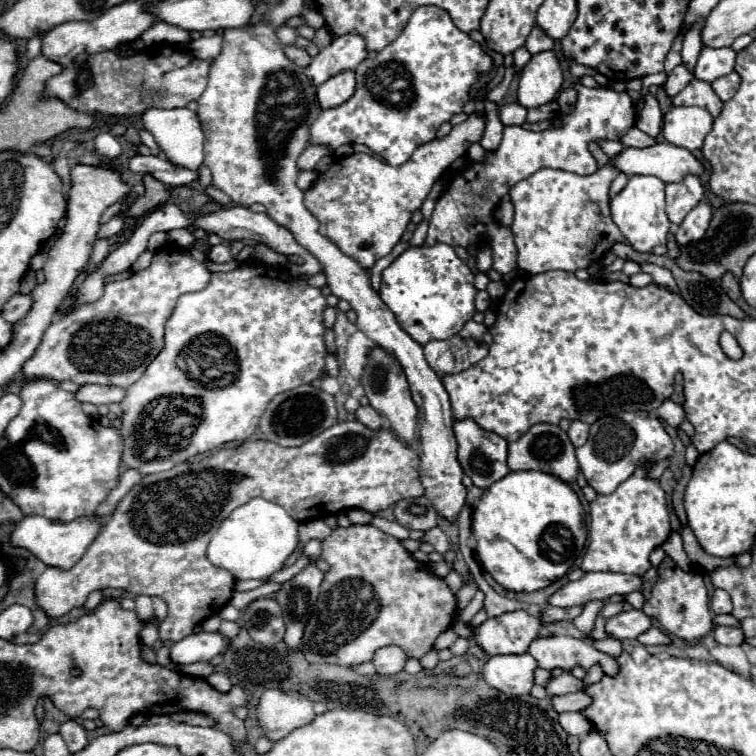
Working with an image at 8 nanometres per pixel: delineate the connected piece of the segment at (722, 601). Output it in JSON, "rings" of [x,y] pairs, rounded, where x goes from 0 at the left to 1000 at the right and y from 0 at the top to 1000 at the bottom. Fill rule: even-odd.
{"rings":[[[946,779],[943,790],[940,790],[940,806],[943,806],[946,811],[967,811],[970,798],[967,798],[964,784],[956,782],[956,779]]]}

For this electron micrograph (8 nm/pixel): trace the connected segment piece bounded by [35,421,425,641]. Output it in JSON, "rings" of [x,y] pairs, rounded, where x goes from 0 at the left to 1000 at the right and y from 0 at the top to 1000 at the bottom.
{"rings":[[[454,557],[454,560],[438,562],[435,567],[430,567],[427,573],[422,573],[422,578],[414,578],[411,583],[406,583],[406,586],[398,589],[398,591],[369,591],[369,589],[364,589],[364,586],[358,586],[358,583],[324,583],[324,586],[316,589],[316,591],[298,591],[298,594],[290,594],[287,599],[282,599],[282,602],[276,602],[276,604],[269,604],[269,607],[263,607],[263,610],[245,610],[245,612],[231,615],[231,618],[224,620],[224,623],[192,628],[192,631],[160,660],[160,665],[155,668],[155,673],[149,676],[149,681],[142,687],[139,697],[134,700],[131,710],[123,716],[123,721],[115,726],[115,731],[110,734],[110,739],[107,739],[102,747],[97,747],[97,750],[89,753],[89,755],[86,755],[86,753],[78,753],[78,750],[62,750],[62,753],[52,761],[49,774],[46,774],[49,798],[52,798],[52,803],[54,803],[67,819],[73,819],[73,816],[81,816],[81,813],[91,811],[91,808],[99,806],[99,803],[110,803],[110,798],[112,798],[112,792],[115,792],[115,787],[118,787],[120,782],[136,782],[136,779],[144,779],[144,776],[147,776],[147,779],[157,776],[157,779],[163,779],[163,782],[168,782],[168,784],[176,784],[176,787],[213,790],[213,792],[218,792],[218,798],[221,798],[221,819],[212,825],[210,841],[216,848],[239,848],[242,843],[253,840],[253,835],[255,835],[258,827],[263,827],[269,819],[274,819],[274,816],[279,816],[279,813],[287,813],[290,806],[295,806],[298,798],[306,792],[308,774],[311,774],[311,763],[308,763],[306,758],[300,758],[298,753],[290,753],[290,750],[279,747],[279,745],[274,742],[274,737],[271,737],[271,726],[274,726],[274,718],[279,716],[282,702],[290,700],[290,694],[303,684],[303,679],[306,679],[308,673],[324,668],[329,660],[335,660],[335,657],[348,657],[348,660],[353,660],[353,663],[358,663],[358,665],[366,665],[366,668],[377,671],[380,679],[382,679],[390,689],[401,692],[401,689],[411,689],[411,687],[430,687],[430,684],[446,681],[446,679],[451,679],[451,676],[456,676],[456,673],[483,673],[483,676],[488,676],[488,679],[496,681],[499,676],[507,676],[507,673],[522,668],[522,665],[530,663],[530,660],[557,657],[560,652],[562,652],[562,649],[560,649],[560,642],[557,642],[557,636],[554,636],[554,602],[552,602],[541,589],[533,589],[530,583],[522,583],[522,575],[520,575],[515,567],[504,567],[501,573],[491,573],[491,567],[485,567],[485,565],[483,565],[480,560],[475,560],[475,557]]]}

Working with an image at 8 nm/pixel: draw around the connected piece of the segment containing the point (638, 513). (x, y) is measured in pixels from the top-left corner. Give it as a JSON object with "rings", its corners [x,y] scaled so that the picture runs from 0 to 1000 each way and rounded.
{"rings":[[[848,610],[840,620],[840,626],[824,636],[808,655],[790,655],[787,663],[782,663],[782,697],[779,697],[779,724],[776,724],[776,731],[771,737],[771,745],[769,745],[769,755],[811,755],[811,758],[835,758],[835,761],[851,761],[856,753],[861,753],[861,742],[858,742],[858,734],[866,724],[872,724],[885,708],[888,708],[888,692],[885,692],[885,676],[882,676],[882,663],[880,663],[880,649],[874,647],[872,636],[858,631],[856,623],[858,623],[861,612],[858,610]]]}

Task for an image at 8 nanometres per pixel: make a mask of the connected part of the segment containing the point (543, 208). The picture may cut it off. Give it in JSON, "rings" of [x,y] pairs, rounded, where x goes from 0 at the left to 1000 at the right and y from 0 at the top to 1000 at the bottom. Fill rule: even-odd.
{"rings":[[[800,218],[784,231],[761,231],[742,224],[713,224],[702,234],[687,239],[673,261],[681,271],[681,292],[676,306],[687,329],[687,356],[697,364],[729,356],[763,358],[790,348],[813,319],[827,319],[819,300],[808,290],[803,253],[816,234],[813,218]]]}

